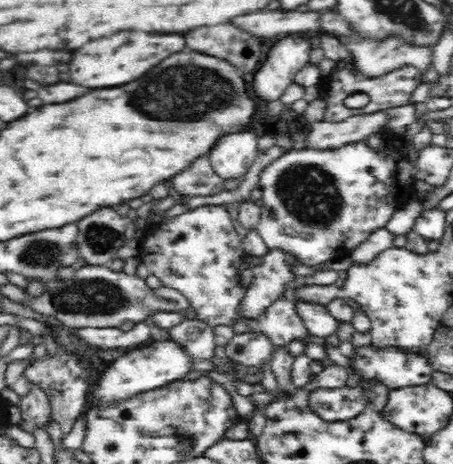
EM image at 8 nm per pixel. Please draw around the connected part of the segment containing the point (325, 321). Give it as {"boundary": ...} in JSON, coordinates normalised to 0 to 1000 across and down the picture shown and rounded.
{"boundary":[[[653,647],[649,666],[693,733],[713,735],[717,726],[746,713],[748,692],[726,677],[720,659]]]}

